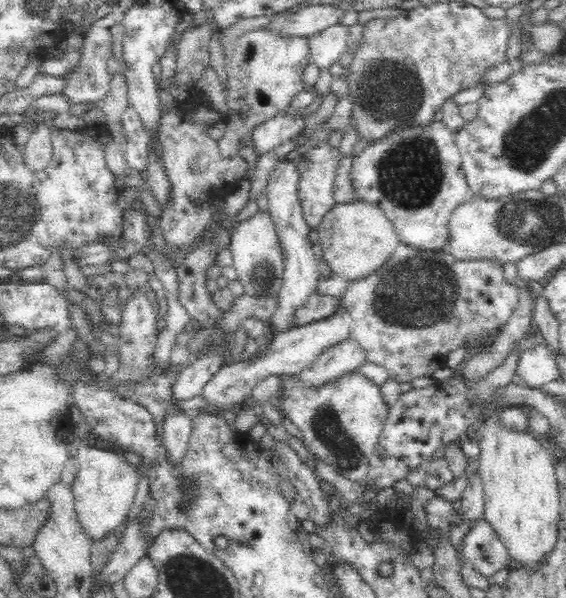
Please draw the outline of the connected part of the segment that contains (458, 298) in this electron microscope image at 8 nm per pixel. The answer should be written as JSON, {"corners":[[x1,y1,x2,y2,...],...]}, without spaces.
{"corners":[[399,243,395,247,395,252,389,256,389,260,385,264,381,265,381,268,377,268,373,274,370,274,367,278,361,280,355,280,353,282,348,282,345,292,342,292,338,296,338,305,333,311,333,314,326,316,325,318,314,320,305,324,305,326,293,327,287,329,286,331,281,331,275,334,275,339,273,340,271,347,263,352,255,354,252,358,243,358,239,362,234,362,229,359,219,370,213,375,213,378,202,388,201,396,207,402,207,406,203,410,211,412,220,412,223,409,237,409,240,407,243,402,246,400,246,396,251,394,252,388,255,388,255,385,263,380,267,375,280,375,280,376,290,376,296,375,298,372,301,372,306,366,309,366,324,350,327,348,336,346,337,344,353,341,365,351,365,360,373,364,378,364,382,366,388,374,389,380,394,380,395,382,412,382,414,378,417,377,431,377,435,368,443,368,446,364,448,355,452,351,457,350,473,350,478,346,485,346,485,342,489,341,492,338,495,338,498,332,507,324,507,320,511,318,513,311,519,306,519,293,520,290,517,287,515,282,507,282,505,280,505,274,503,273,504,263,499,262,498,260,457,260,453,258,450,254,445,253,440,249,431,249,425,250,420,248,413,248,405,243]]}

